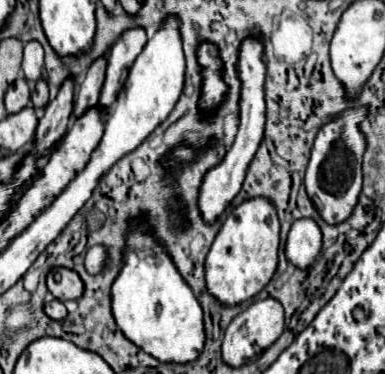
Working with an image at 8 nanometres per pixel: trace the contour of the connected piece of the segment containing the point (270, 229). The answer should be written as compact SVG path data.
M245 200L223 222L205 258L205 282L209 294L223 306L237 306L259 294L277 268L279 220L269 200Z

